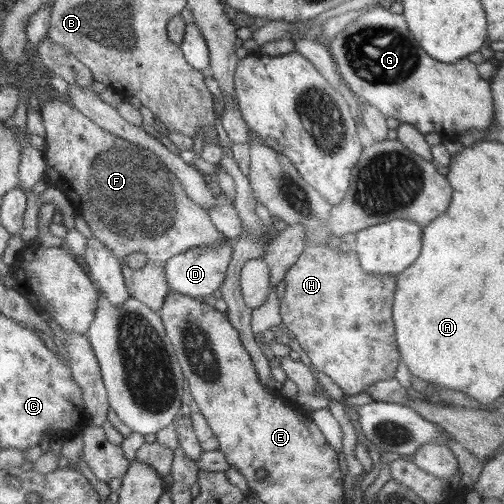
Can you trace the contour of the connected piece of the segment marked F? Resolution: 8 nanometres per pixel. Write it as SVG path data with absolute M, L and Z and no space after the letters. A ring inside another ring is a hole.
M60 98L52 103L42 104L39 111L46 133L44 176L47 183L66 194L75 211L87 222L93 236L119 258L129 296L158 312L169 291L164 276L166 261L188 249L215 245L228 241L228 238L214 226L206 209L188 198L180 181L157 154L104 131L93 120ZM132 252L148 255L145 266L135 270L126 265L124 257Z

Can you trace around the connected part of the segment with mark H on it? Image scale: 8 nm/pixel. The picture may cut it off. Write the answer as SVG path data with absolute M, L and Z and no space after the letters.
M306 243L297 261L286 271L286 291L280 300L279 311L285 328L293 332L313 367L330 376L345 395L356 395L379 380L391 379L398 370L401 358L393 323L397 276L364 272L356 251L350 246L348 252L350 253L340 251L337 243Z

